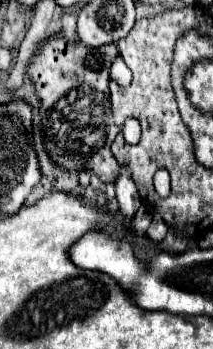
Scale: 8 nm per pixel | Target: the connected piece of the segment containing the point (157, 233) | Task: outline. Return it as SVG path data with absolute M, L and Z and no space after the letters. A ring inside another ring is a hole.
M152 217L152 223L150 223L150 227L148 227L146 235L148 235L148 239L150 239L150 241L160 243L160 241L166 237L166 231L168 231L166 223L164 223L160 217Z

